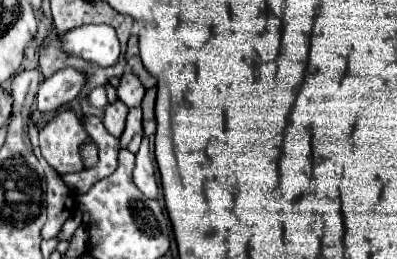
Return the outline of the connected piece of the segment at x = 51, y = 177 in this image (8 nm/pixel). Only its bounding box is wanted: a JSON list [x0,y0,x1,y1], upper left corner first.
[34,147,75,239]

